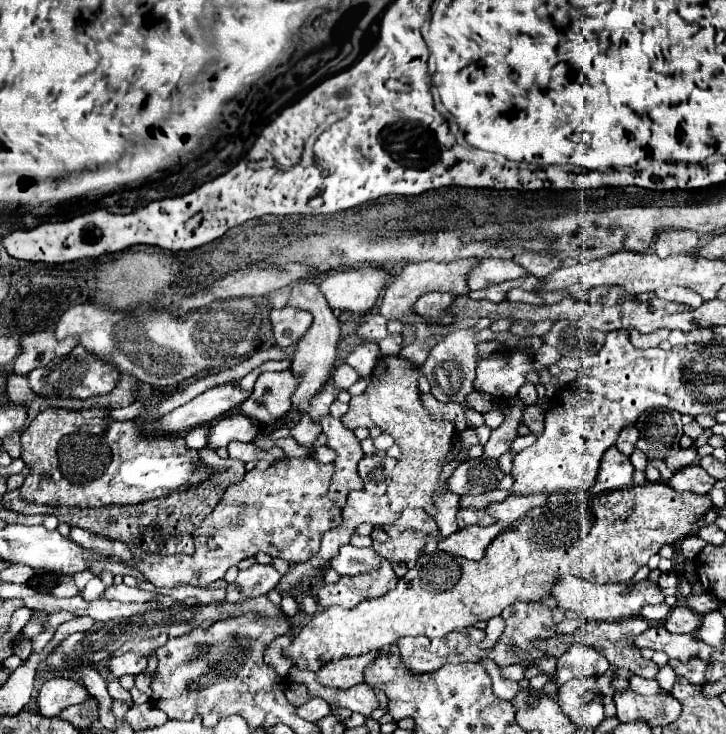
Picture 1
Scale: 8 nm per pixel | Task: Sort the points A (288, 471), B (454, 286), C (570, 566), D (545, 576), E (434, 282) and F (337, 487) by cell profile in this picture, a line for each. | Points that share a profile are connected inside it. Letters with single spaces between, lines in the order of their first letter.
A
B E
C D
F

